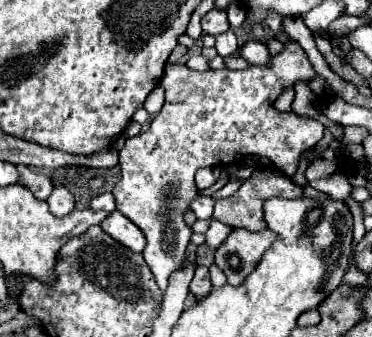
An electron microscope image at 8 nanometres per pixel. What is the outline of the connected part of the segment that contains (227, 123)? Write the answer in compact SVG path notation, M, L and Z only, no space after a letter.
M286 43L284 51L272 57L272 65L268 67L252 65L244 71L212 71L210 69L204 73L192 71L190 67L186 67L186 63L172 63L166 67L164 77L160 81L160 85L166 91L164 107L154 117L148 131L140 133L138 137L126 139L126 145L120 151L122 179L112 189L116 197L116 209L124 213L132 223L136 223L146 235L148 243L142 255L148 267L152 269L156 283L162 291L166 291L170 275L174 271L180 271L182 265L186 263L186 249L192 237L192 229L184 225L182 215L184 211L188 211L188 203L192 201L194 193L198 193L194 185L194 173L200 167L214 167L214 165L228 167L232 163L240 163L240 159L248 155L262 155L262 157L268 157L276 165L276 169L292 177L296 173L300 153L304 153L304 149L316 147L316 143L324 137L322 123L314 119L298 117L292 111L278 113L268 103L268 99L276 99L282 93L284 85L294 81L292 73L298 73L298 79L312 79L316 75L304 49L298 43Z

